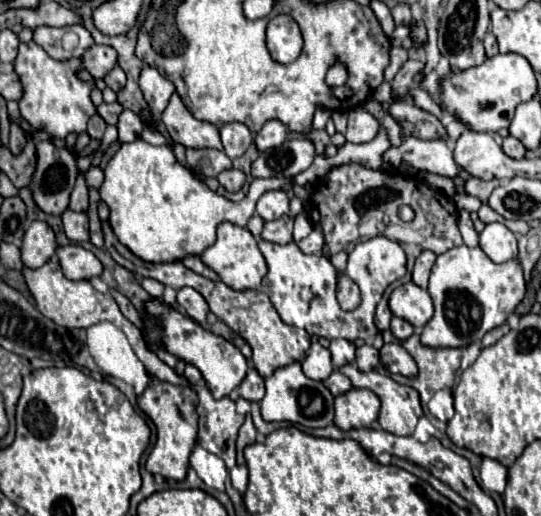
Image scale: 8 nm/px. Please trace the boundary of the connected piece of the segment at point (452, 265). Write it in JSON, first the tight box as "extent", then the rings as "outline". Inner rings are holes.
{"extent":[421,246,525,348],"outline":[[[457,246],[437,256],[427,292],[435,302],[435,316],[423,326],[421,344],[431,348],[459,348],[481,340],[491,328],[507,320],[525,296],[525,280],[515,258],[495,264],[481,248]]]}

